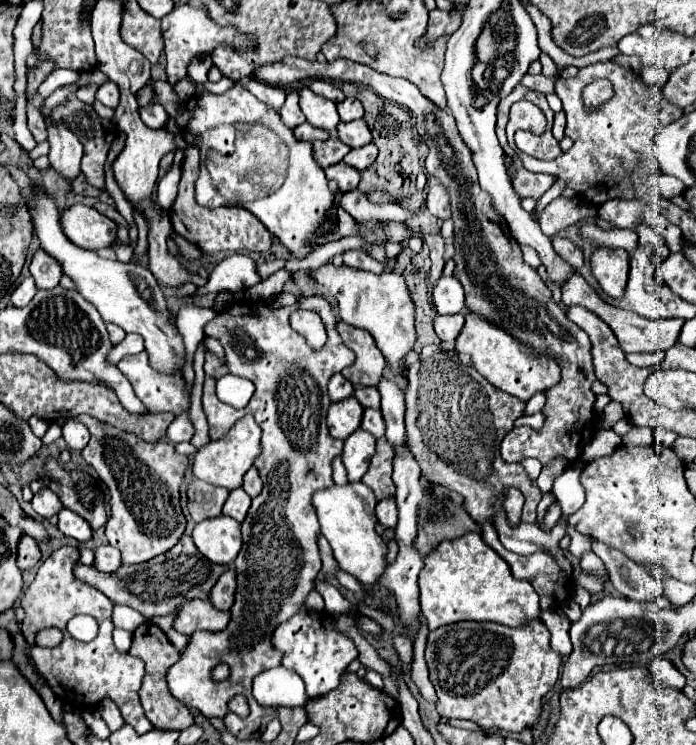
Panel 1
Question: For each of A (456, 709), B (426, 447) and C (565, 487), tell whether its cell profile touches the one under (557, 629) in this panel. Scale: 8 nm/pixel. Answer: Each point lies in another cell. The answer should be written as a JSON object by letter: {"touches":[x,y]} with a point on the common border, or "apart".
{"A":{"touches":[549,638]},"B":{"touches":[550,608]},"C":"apart"}

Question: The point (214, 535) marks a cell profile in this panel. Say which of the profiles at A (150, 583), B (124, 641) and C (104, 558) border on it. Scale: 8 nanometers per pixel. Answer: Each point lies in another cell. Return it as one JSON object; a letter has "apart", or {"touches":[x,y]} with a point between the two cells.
{"A":{"touches":[204,556]},"B":"apart","C":"apart"}

